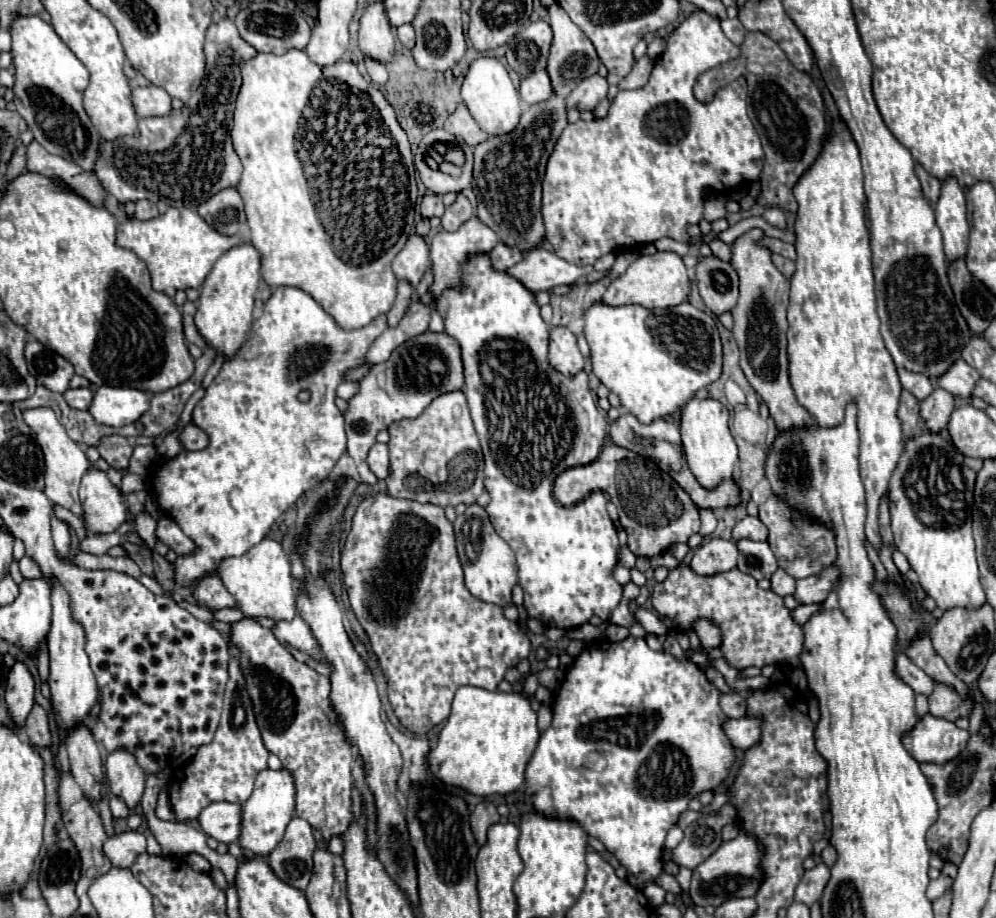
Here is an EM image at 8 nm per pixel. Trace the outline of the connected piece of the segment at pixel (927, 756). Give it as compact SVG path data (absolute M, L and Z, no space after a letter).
M931 713L917 719L911 733L903 733L901 741L915 761L923 763L947 763L959 755L967 745L969 731L959 729L947 719L933 717Z

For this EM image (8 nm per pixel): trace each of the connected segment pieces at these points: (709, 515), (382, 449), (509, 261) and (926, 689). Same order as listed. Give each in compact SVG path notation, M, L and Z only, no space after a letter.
M719 508L719 509L699 509L701 511L701 531L699 535L701 537L707 537L711 535L715 529L717 529L717 523L721 519L721 515L725 513L725 509L737 509L736 508Z
M375 443L369 451L367 463L379 479L385 479L389 475L389 449L387 449L387 445L385 443Z
M497 243L495 249L489 253L489 257L491 257L491 263L493 263L493 269L495 271L505 271L505 269L513 267L515 263L519 263L525 255L523 253L517 253L515 249L509 249L503 243Z
M897 653L895 657L895 673L897 677L907 683L915 693L929 695L933 691L933 681L929 675L925 675L905 653Z

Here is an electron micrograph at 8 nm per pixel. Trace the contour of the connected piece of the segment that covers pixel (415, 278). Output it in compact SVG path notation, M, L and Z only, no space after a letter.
M409 235L405 247L393 259L393 273L397 275L397 279L407 279L409 283L417 285L429 267L429 245L421 235Z

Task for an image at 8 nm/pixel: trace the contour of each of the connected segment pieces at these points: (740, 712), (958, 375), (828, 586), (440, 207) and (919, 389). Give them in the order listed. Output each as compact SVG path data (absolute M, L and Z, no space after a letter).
M722 693L721 709L725 709L725 715L738 719L746 716L747 703L741 693Z
M957 359L943 375L939 375L935 379L937 387L943 387L945 391L949 391L961 399L971 397L973 385L977 381L979 381L979 373L971 365L967 365L963 359Z
M829 567L823 569L821 573L807 577L807 579L799 579L797 581L797 591L795 591L795 599L799 603L821 603L827 599L827 595L833 591L837 579L839 579L839 567Z
M427 193L421 201L421 215L431 219L431 217L443 217L443 211L445 211L445 205L441 201L439 195L435 193Z
M897 369L897 373L901 379L901 385L921 401L935 389L935 383L925 373L913 373L907 369Z

